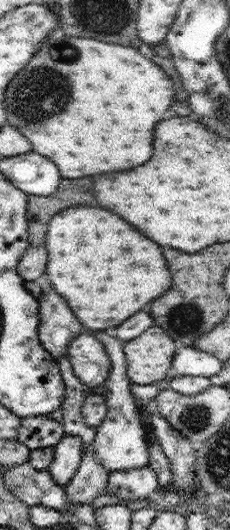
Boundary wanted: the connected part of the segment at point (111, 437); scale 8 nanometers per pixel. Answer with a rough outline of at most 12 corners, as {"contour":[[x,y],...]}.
{"contour":[[92,332],[112,368],[93,446],[108,471],[149,462],[149,430],[130,391],[124,343]]}

